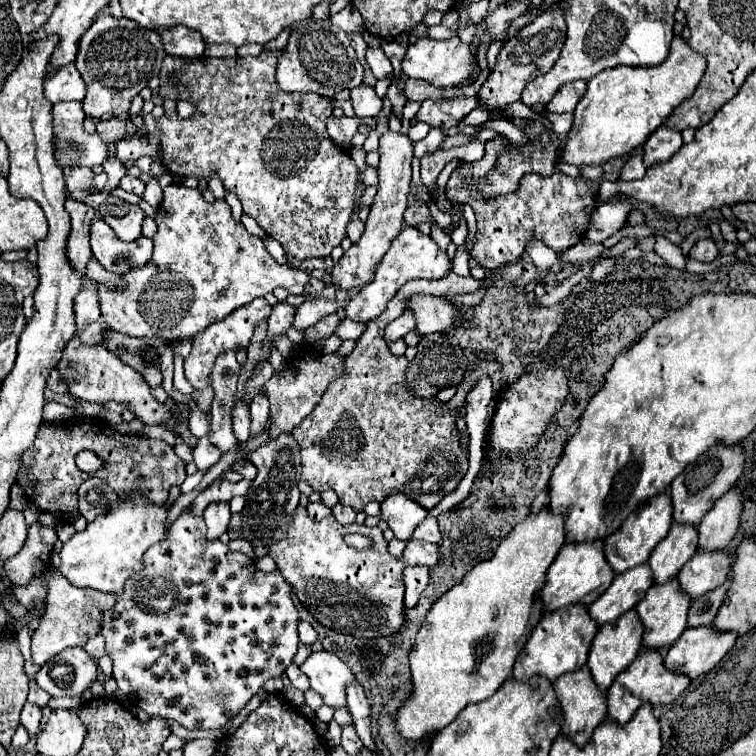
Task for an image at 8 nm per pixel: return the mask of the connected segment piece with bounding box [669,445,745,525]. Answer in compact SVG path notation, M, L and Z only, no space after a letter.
M717 445L709 453L701 455L695 463L687 465L685 471L669 487L673 501L673 521L681 525L699 525L703 515L715 505L715 501L735 485L737 477L743 471L743 463L745 457L741 445L733 445L733 447Z

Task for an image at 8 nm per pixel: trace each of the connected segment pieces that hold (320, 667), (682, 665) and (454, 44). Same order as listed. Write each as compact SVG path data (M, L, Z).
M311 653L299 669L309 677L309 685L323 697L325 705L345 707L345 685L355 679L353 671L333 653Z
M689 627L665 655L665 667L697 679L709 673L735 645L735 633L715 633L711 627Z
M457 35L451 39L445 39L445 41L433 41L433 39L421 37L407 47L407 53L401 61L401 67L407 77L423 79L435 87L449 87L449 85L457 85L461 81L467 81L469 73L473 73L475 61L477 59L473 55L471 45L465 45Z

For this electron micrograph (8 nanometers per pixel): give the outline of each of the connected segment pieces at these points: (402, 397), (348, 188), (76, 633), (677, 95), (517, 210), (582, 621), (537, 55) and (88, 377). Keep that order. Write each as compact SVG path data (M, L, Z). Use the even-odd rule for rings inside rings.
M449 273L447 277L435 281L417 279L405 283L403 289L387 303L385 313L367 323L367 329L359 337L355 349L345 357L343 373L335 381L331 381L313 413L307 415L301 421L301 425L293 429L293 437L301 447L301 463L303 463L301 479L305 479L313 487L313 491L323 493L327 489L333 489L343 505L349 505L355 511L363 511L369 501L381 503L393 489L399 489L409 497L413 497L413 501L417 501L425 509L433 509L449 491L453 491L459 485L459 481L467 471L467 455L459 445L459 431L457 437L447 435L447 429L443 425L455 425L457 413L463 413L465 409L459 407L453 413L445 413L443 403L439 403L437 399L413 397L405 389L405 369L409 361L391 355L389 347L383 341L383 329L389 321L401 315L403 299L411 293L463 295L479 291L481 285L483 281L477 281L471 275L459 277L455 273Z
M265 49L257 57L233 57L233 59L227 59L227 57L201 57L201 59L189 61L189 63L185 63L179 57L167 55L165 61L163 61L163 69L159 73L159 79L161 79L159 95L163 97L163 107L165 107L165 115L157 121L157 127L161 131L161 161L173 177L195 177L195 179L209 181L211 175L215 173L223 181L223 187L239 197L239 201L243 205L243 213L251 215L261 225L261 229L269 237L277 239L283 245L283 249L291 257L295 257L297 261L305 261L305 259L311 259L311 257L327 257L331 253L331 249L337 247L347 237L347 223L349 223L349 219L355 211L357 167L355 167L351 155L345 149L339 149L327 133L327 121L333 115L333 101L335 99L327 99L327 97L321 97L317 93L285 93L285 91L281 91L281 87L275 81L275 67L277 67L279 57L281 57L281 51L277 51L277 49ZM169 73L179 75L179 85L177 87L167 83ZM181 99L195 103L197 111L193 113L191 119L179 119L177 101L181 101Z
M53 571L45 577L45 589L45 613L41 615L39 627L31 635L31 659L35 665L43 665L47 659L55 657L67 647L83 647L87 639L101 631L101 613L115 605L115 595L95 589L77 589L59 571Z
M675 37L669 57L657 67L613 67L587 81L585 97L577 103L575 121L567 141L559 149L559 159L575 167L603 165L615 157L629 155L689 97L705 71L705 59Z
M503 135L487 141L483 159L475 161L475 163L463 163L457 171L453 171L453 175L447 183L447 199L449 201L469 203L475 209L477 233L473 239L471 257L481 267L491 269L491 271L497 267L503 267L503 265L517 263L523 257L529 241L533 241L533 239L547 243L547 247L555 247L555 251L565 251L565 249L573 247L575 243L579 243L589 225L589 217L591 217L593 209L597 207L593 201L593 191L599 189L599 183L595 183L595 181L571 179L557 169L551 177L527 173L521 179L519 189L515 193L499 195L499 197L493 197L491 201L485 201L481 193L471 191L463 183L463 177L465 179L485 177L493 169L495 159L505 143L507 143L507 139Z
M569 605L553 613L545 613L539 625L533 629L529 641L525 643L523 653L515 661L513 679L527 683L529 677L541 675L549 681L555 681L563 673L581 669L587 663L587 651L591 647L591 639L595 637L595 633L597 625L593 619L589 619L585 605Z
M549 9L543 15L539 15L533 23L523 27L499 51L497 65L477 95L479 101L487 103L489 111L495 111L507 103L519 101L523 87L529 81L533 81L535 77L547 73L553 67L553 63L557 61L559 51L565 43L565 29L567 29L567 23L565 23L565 11L563 9Z
M75 335L65 347L63 357L57 363L57 371L61 373L61 379L67 383L73 397L93 403L105 403L111 399L123 401L129 405L129 411L137 415L137 419L141 419L143 423L167 423L173 429L175 413L171 413L163 403L155 401L143 377L133 367L125 365L115 353L107 351L103 345L85 345Z

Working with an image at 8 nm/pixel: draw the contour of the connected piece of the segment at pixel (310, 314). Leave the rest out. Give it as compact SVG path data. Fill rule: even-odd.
M336 289L336 296L333 301L329 299L309 299L303 301L293 315L293 327L305 331L309 325L315 325L321 317L335 313L337 307L345 307L349 303L349 295L343 289Z

